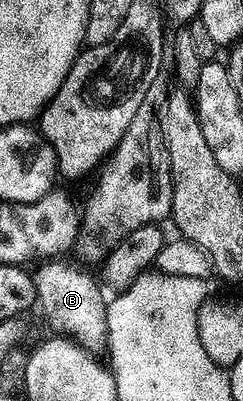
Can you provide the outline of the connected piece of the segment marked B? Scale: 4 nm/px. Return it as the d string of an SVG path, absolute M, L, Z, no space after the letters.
M44 259L31 274L36 305L44 312L51 332L75 339L89 351L100 351L108 340L108 306L106 297L100 294L95 281L88 273L83 273L76 265L64 261L68 259Z

